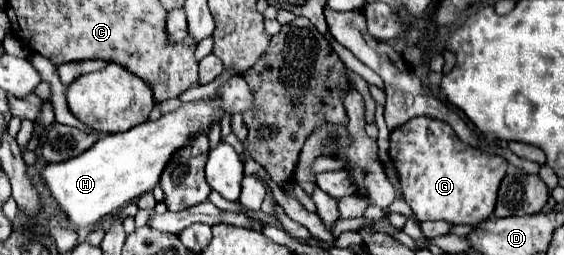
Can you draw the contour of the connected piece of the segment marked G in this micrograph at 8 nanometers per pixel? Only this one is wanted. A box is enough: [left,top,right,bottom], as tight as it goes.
[390,117,508,225]

